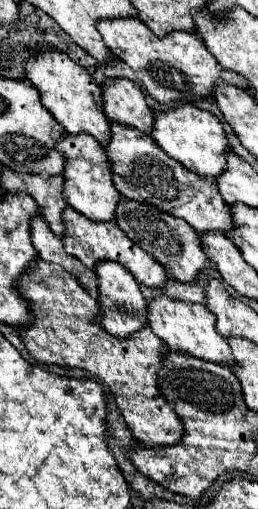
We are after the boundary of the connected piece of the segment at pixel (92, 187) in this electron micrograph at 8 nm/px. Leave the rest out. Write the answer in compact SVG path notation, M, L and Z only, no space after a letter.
M81 132L77 136L63 136L57 144L57 150L65 156L65 170L63 170L63 198L67 206L77 210L89 220L95 222L107 222L115 220L115 208L121 200L121 194L115 190L111 180L111 166L105 156L105 150L101 144L97 144L89 134Z

